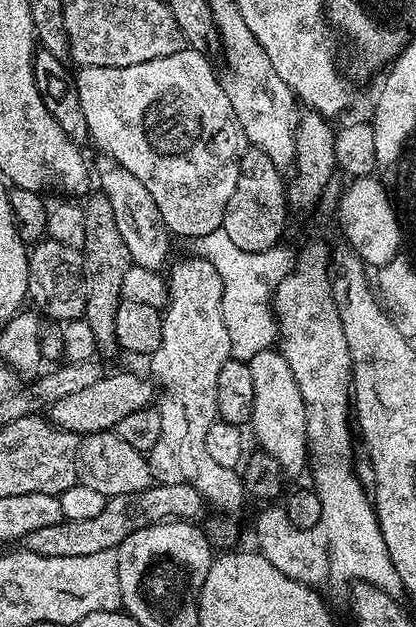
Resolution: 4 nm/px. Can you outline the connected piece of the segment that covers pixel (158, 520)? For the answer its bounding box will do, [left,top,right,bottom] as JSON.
[21,483,205,558]

